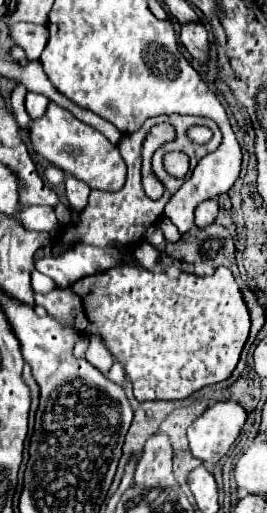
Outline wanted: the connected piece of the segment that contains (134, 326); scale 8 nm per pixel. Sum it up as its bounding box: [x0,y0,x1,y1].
[35,267,251,401]

